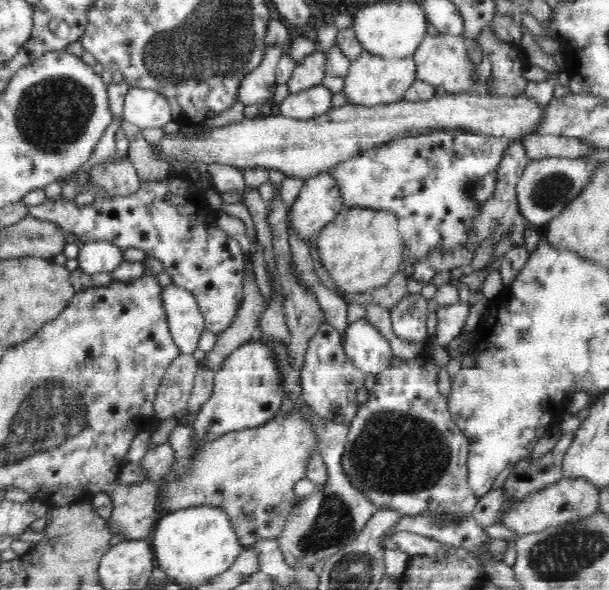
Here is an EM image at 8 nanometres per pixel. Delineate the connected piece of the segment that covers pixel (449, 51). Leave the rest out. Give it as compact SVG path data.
M426 35L412 57L415 67L415 79L428 83L435 88L444 90L447 94L477 94L484 96L487 86L480 86L474 90L473 76L477 69L478 59L473 57L462 36L436 36Z

